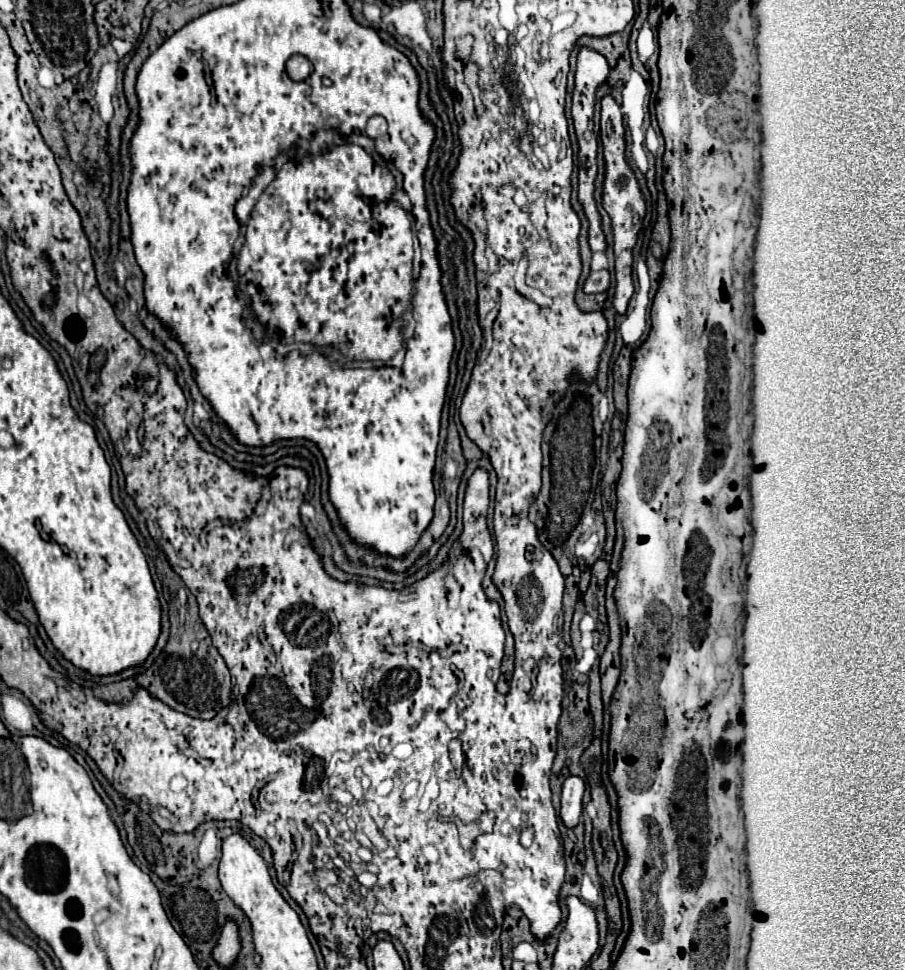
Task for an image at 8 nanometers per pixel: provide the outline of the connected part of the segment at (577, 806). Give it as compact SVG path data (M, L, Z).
M579 777L565 779L561 793L561 821L569 829L573 829L581 819L583 791L585 791L585 783Z

